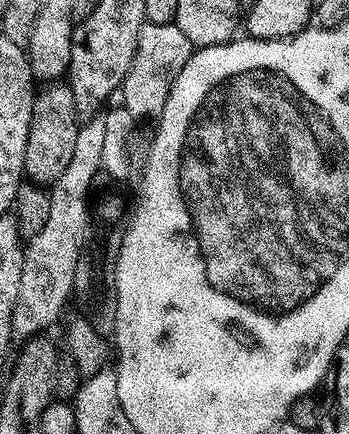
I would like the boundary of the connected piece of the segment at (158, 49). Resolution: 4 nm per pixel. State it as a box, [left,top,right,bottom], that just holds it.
[120,22,192,121]

